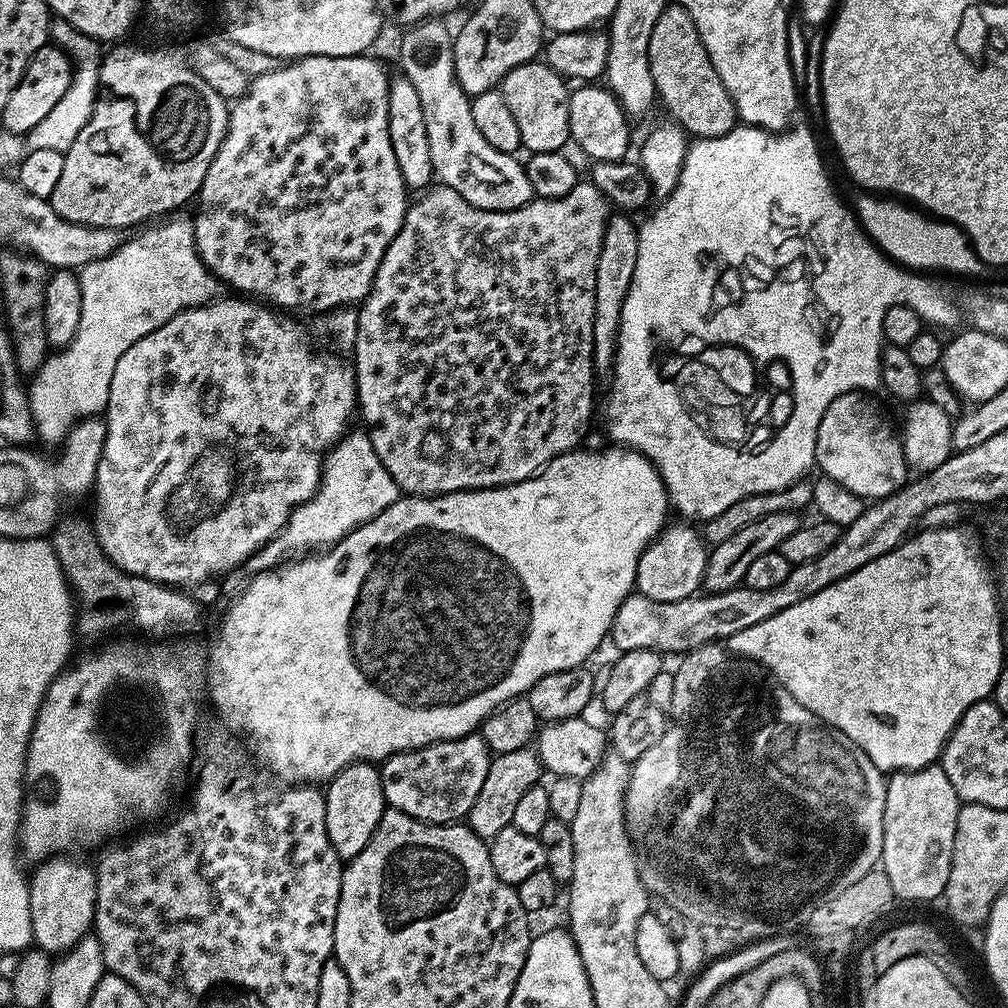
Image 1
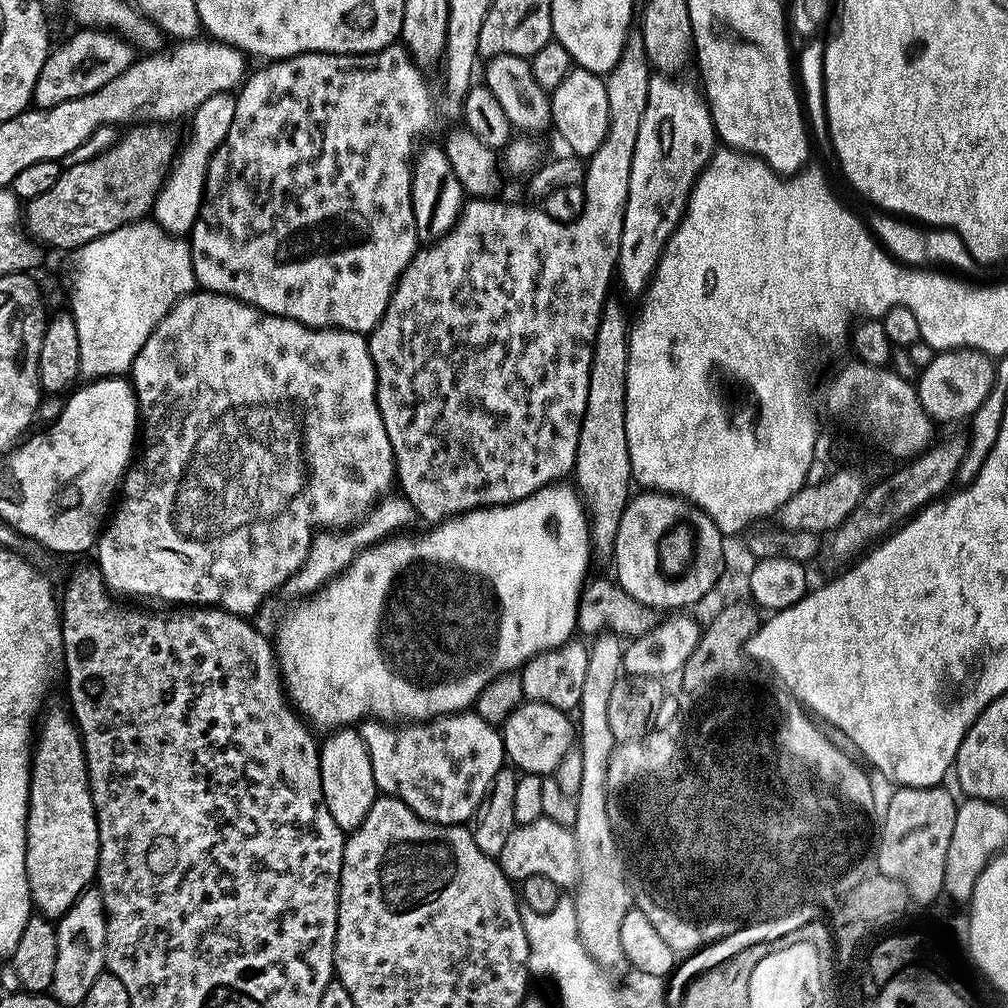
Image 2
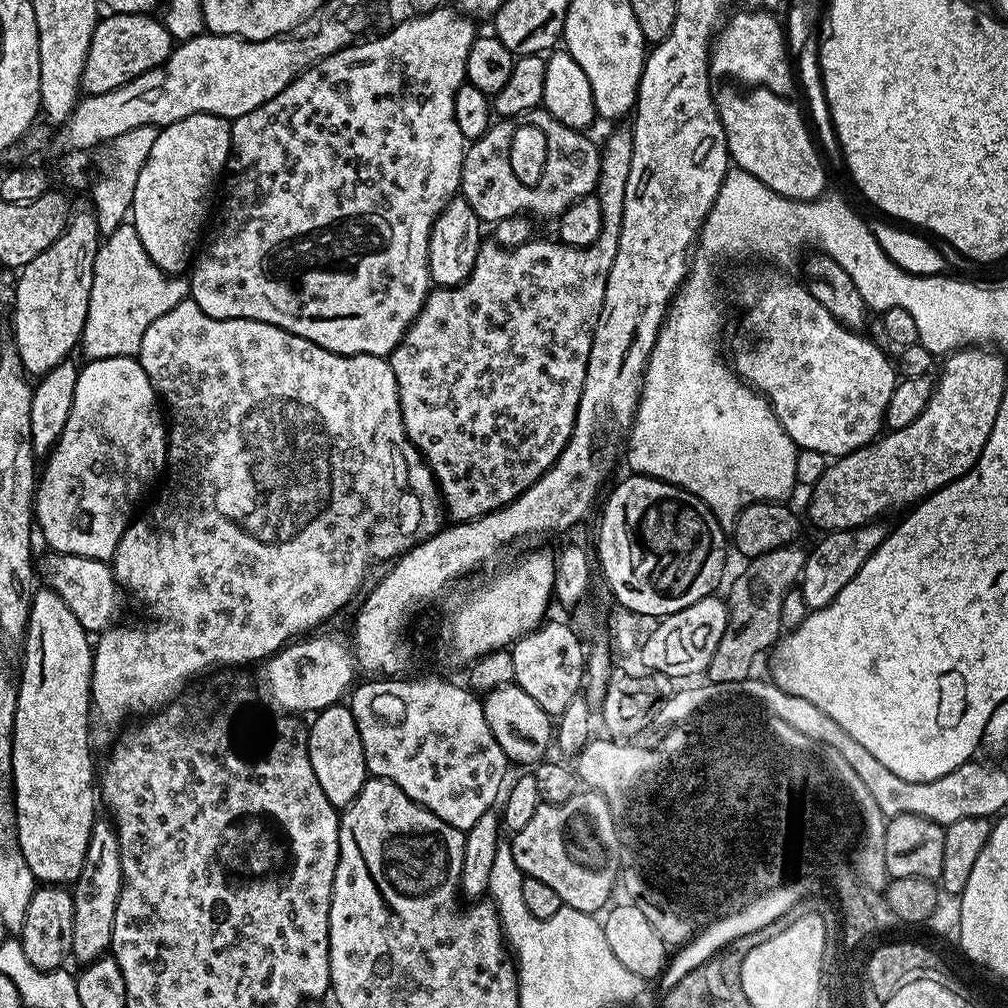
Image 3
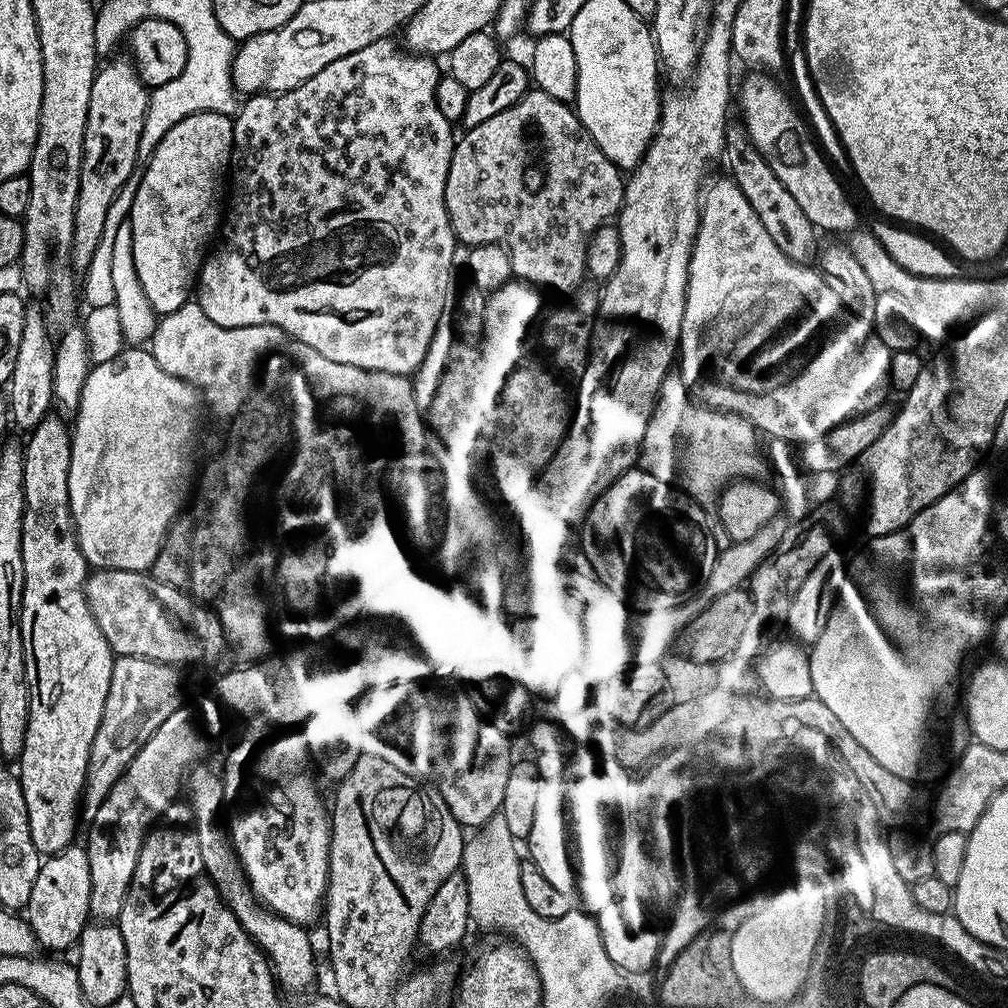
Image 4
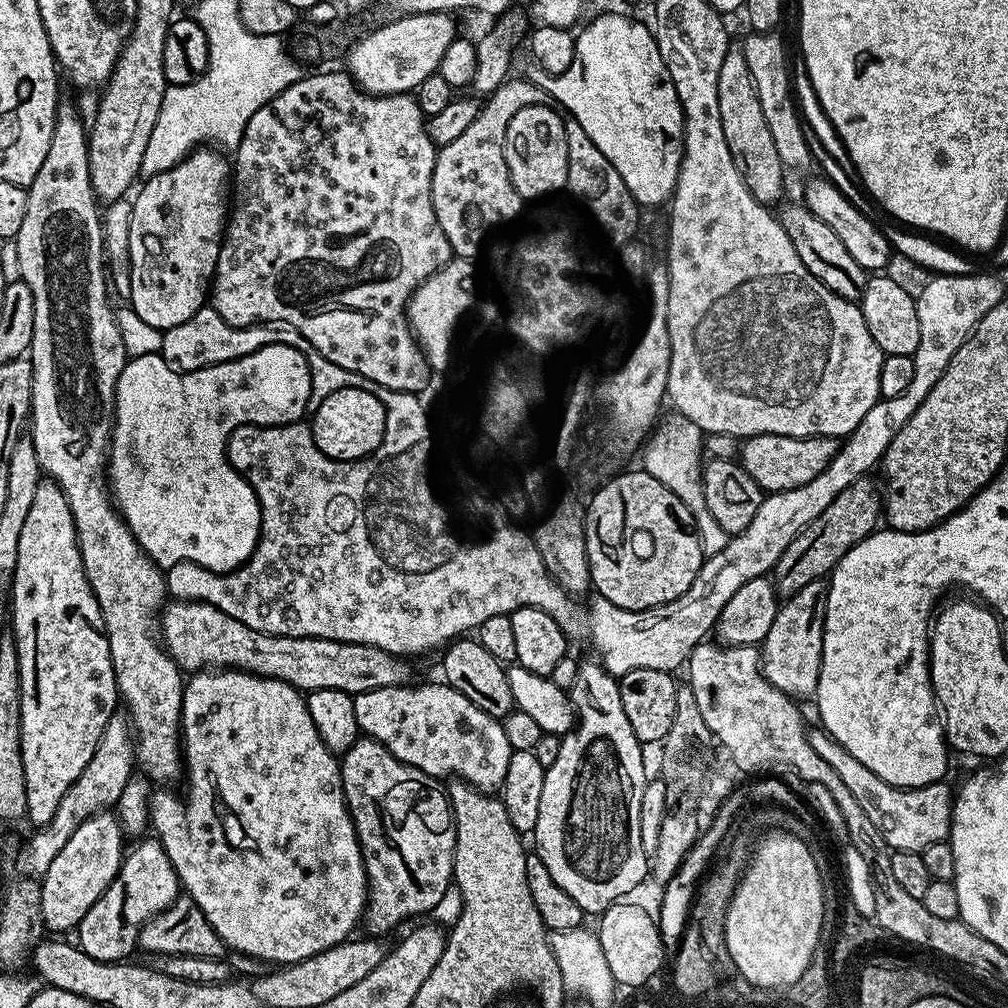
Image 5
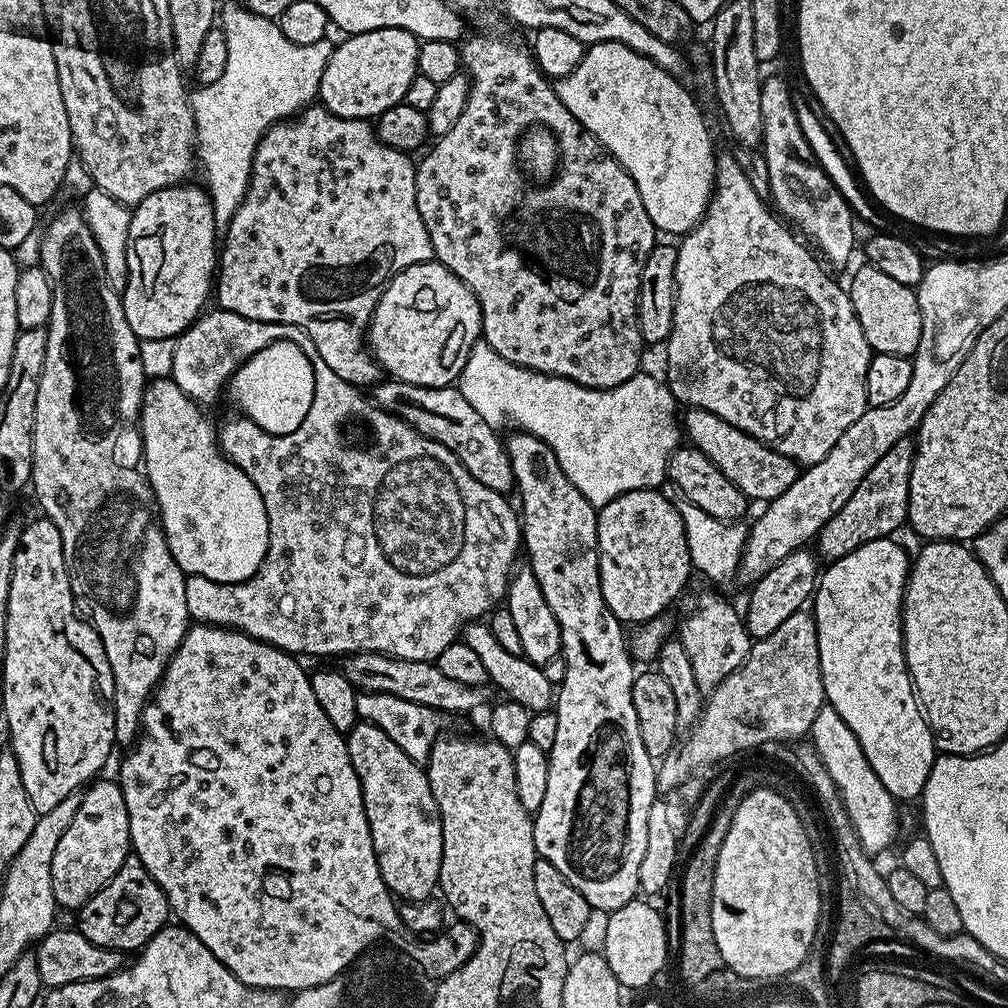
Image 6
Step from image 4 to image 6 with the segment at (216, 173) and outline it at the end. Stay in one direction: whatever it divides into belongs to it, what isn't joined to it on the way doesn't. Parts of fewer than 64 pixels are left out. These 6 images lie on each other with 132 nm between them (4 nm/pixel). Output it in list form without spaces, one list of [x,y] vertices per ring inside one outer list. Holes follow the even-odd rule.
[[[192,182],[171,184],[142,198],[142,202],[131,209],[132,221],[126,246],[128,281],[122,299],[126,322],[130,322],[130,330],[134,330],[139,341],[179,336],[205,311],[204,303],[210,300],[214,273],[218,268],[216,209],[212,206],[211,195],[200,188],[195,188]]]

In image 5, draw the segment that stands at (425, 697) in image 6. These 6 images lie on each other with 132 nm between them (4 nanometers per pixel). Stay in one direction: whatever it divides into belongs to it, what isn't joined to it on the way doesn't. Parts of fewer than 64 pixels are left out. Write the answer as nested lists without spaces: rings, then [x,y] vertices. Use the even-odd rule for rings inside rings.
[[[177,600],[165,603],[160,614],[159,635],[162,637],[164,651],[171,656],[172,661],[177,664],[185,673],[195,674],[201,670],[235,670],[238,672],[252,672],[256,676],[265,676],[271,680],[281,680],[290,686],[300,689],[301,693],[307,694],[314,690],[342,690],[343,692],[357,693],[366,690],[378,690],[380,687],[398,687],[407,685],[413,678],[412,672],[408,669],[409,661],[399,656],[391,656],[386,650],[376,648],[372,644],[347,644],[346,642],[338,642],[337,640],[327,640],[326,638],[298,638],[297,636],[271,636],[265,632],[258,630],[250,630],[250,626],[246,626],[246,622],[238,622],[238,618],[230,618],[230,614],[226,614],[222,610],[215,608],[213,604],[204,604],[200,600]]]

